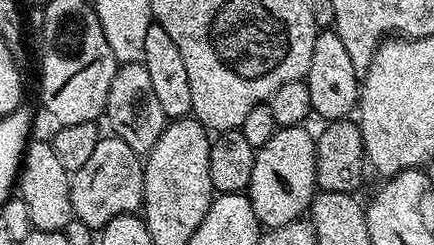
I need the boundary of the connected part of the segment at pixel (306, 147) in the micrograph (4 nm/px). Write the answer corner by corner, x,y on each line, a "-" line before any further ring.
305,125
278,127
267,145
256,148
255,169
251,169
247,194
262,228
294,223
310,210
310,203
318,190
315,173
317,145
314,132
309,132
307,128

